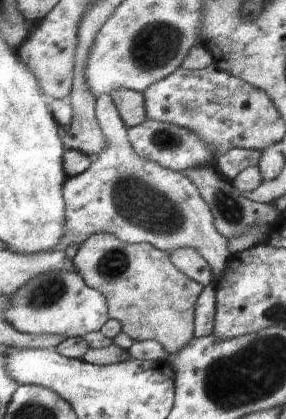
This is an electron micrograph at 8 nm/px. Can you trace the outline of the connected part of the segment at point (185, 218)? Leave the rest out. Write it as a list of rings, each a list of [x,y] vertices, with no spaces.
[[[99,94],[96,97],[98,123],[106,137],[106,144],[99,159],[89,169],[68,179],[65,183],[66,234],[55,250],[65,250],[73,242],[79,245],[86,237],[98,233],[116,235],[128,244],[151,244],[168,254],[179,248],[191,248],[207,260],[213,277],[217,281],[223,274],[226,274],[226,261],[231,253],[228,250],[227,240],[216,230],[213,214],[198,187],[195,187],[185,173],[170,170],[140,158],[129,143],[128,127],[121,119],[113,98],[109,94]]]

